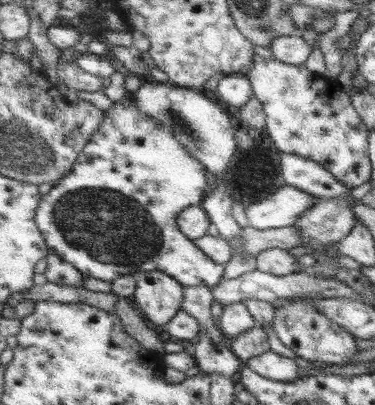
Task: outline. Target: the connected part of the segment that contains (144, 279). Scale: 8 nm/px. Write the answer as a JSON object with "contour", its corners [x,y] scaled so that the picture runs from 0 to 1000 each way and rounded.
{"contour":[[[435,669],[365,674],[360,686],[368,714],[352,741],[381,765],[392,788],[435,812],[488,763],[493,704]]]}

